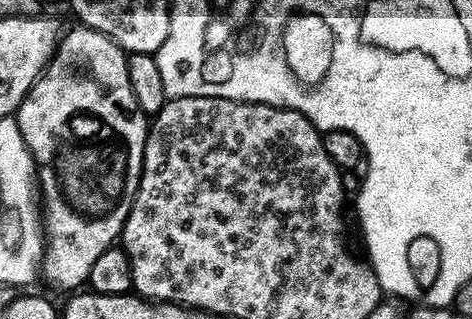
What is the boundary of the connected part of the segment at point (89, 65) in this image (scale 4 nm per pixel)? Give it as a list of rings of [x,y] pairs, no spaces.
[[[78,27],[73,29],[68,36],[66,33],[60,39],[59,47],[56,48],[51,63],[45,69],[46,74],[35,81],[34,86],[27,91],[27,96],[19,103],[17,109],[19,129],[23,135],[25,146],[31,151],[31,159],[35,162],[37,188],[41,193],[41,227],[45,233],[41,276],[55,288],[75,288],[71,290],[82,289],[90,281],[93,262],[97,262],[97,258],[101,258],[101,254],[105,254],[105,250],[120,239],[125,222],[129,218],[129,210],[135,201],[135,192],[139,188],[139,176],[143,173],[143,151],[149,131],[148,117],[141,110],[141,106],[133,94],[133,86],[129,82],[128,57],[123,49],[115,41],[110,40],[106,34],[98,32],[95,28]]]

